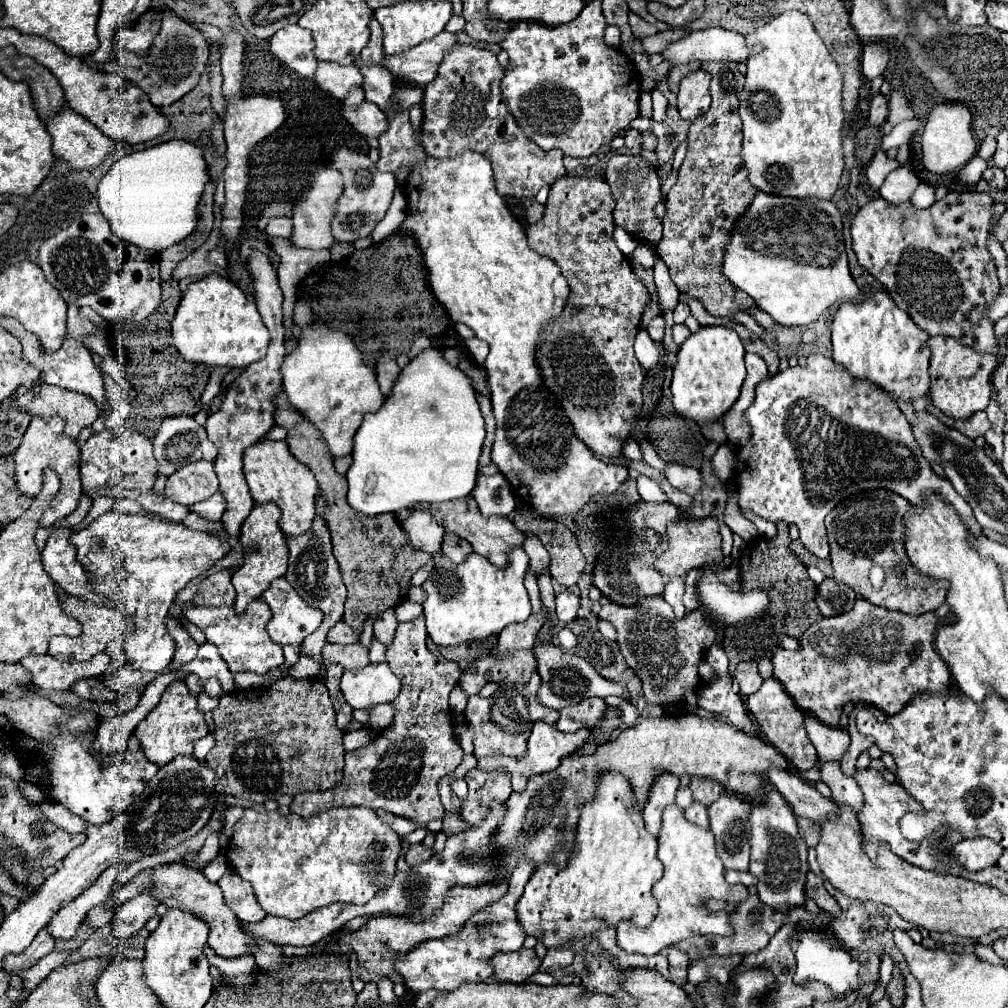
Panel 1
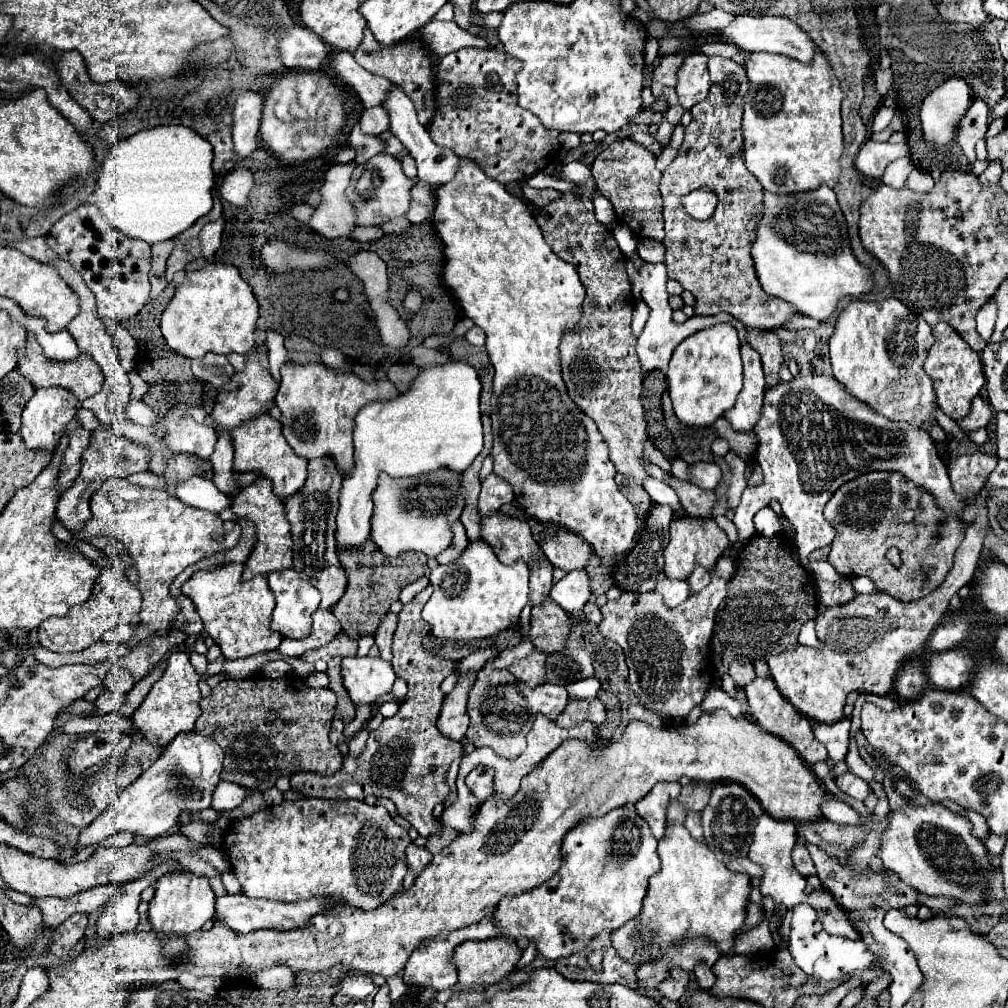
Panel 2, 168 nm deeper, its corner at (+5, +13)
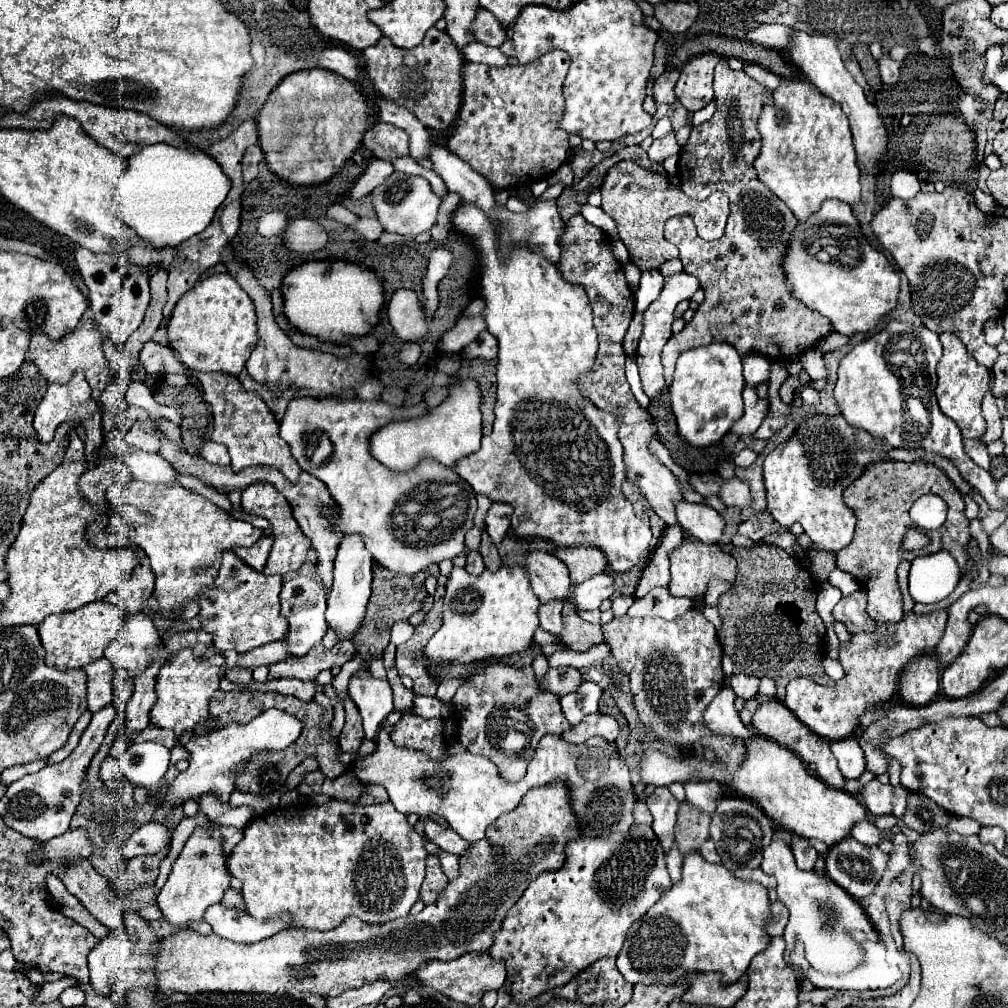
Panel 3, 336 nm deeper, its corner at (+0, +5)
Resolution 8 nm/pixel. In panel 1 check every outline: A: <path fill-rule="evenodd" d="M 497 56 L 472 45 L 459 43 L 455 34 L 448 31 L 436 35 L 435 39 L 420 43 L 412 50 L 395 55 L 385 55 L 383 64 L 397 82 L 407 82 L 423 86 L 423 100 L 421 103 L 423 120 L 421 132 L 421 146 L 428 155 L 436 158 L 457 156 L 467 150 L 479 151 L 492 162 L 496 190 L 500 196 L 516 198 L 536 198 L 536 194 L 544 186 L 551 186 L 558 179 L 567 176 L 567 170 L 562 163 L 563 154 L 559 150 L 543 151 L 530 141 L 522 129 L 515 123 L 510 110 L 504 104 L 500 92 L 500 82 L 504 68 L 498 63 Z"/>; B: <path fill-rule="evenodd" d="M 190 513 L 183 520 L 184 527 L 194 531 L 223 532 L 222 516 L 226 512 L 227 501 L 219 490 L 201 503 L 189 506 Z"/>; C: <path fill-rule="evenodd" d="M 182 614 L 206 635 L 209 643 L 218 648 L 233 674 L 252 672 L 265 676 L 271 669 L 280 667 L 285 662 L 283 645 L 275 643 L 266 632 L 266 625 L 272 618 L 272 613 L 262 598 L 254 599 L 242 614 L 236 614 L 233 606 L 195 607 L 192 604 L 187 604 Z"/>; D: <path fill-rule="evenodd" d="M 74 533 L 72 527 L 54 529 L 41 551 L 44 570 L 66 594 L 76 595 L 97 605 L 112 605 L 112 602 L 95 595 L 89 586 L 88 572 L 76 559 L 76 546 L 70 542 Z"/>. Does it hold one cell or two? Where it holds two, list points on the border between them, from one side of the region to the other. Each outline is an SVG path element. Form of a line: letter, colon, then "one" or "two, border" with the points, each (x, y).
A: two, border (458, 41), (442, 57), (436, 75), (423, 86)
B: two, border (190, 512), (193, 511), (200, 517), (220, 522)
C: one
D: one

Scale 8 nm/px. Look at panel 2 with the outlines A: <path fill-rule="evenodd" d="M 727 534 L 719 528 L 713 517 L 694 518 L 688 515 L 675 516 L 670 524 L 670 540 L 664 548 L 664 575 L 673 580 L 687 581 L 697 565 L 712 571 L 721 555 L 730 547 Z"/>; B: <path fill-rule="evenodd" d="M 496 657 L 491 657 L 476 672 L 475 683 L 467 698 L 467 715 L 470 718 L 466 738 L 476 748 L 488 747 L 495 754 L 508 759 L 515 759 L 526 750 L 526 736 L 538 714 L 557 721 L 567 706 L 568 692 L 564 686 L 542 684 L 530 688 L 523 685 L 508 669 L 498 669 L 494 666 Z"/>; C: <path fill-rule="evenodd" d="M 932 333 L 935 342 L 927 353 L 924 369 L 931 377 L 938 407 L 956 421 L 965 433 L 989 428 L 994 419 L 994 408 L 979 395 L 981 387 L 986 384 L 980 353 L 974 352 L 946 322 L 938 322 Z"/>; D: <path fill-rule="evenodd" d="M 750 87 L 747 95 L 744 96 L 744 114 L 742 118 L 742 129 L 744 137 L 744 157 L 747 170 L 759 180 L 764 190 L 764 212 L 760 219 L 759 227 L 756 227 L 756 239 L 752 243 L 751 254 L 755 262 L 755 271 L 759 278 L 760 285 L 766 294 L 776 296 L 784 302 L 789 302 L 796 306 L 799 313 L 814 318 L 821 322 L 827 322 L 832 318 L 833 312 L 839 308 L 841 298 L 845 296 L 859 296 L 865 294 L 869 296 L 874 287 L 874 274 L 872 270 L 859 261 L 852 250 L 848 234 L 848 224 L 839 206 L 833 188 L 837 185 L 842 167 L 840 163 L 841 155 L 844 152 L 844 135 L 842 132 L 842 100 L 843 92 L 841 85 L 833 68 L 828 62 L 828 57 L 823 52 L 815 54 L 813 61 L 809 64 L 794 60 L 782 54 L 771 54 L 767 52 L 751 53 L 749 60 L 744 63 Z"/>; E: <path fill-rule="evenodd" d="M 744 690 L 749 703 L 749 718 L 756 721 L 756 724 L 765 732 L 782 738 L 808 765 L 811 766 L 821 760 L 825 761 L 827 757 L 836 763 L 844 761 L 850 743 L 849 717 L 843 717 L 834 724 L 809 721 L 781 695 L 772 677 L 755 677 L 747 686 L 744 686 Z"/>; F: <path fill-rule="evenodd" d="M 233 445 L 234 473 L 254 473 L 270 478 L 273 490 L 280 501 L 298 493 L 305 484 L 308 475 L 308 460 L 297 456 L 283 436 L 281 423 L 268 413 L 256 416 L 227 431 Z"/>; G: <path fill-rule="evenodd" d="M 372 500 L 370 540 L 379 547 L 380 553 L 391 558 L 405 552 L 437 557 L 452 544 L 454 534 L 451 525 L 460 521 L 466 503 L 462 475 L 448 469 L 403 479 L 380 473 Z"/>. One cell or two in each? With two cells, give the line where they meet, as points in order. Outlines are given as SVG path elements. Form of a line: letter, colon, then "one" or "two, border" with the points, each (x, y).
A: one
B: one
C: two, border (978, 395), (971, 401), (969, 412), (957, 422)
D: two, border (832, 189), (826, 184), (821, 184), (814, 189), (796, 193), (776, 194), (766, 191)
E: two, border (812, 721), (813, 735), (824, 747), (828, 756)
F: one
G: one

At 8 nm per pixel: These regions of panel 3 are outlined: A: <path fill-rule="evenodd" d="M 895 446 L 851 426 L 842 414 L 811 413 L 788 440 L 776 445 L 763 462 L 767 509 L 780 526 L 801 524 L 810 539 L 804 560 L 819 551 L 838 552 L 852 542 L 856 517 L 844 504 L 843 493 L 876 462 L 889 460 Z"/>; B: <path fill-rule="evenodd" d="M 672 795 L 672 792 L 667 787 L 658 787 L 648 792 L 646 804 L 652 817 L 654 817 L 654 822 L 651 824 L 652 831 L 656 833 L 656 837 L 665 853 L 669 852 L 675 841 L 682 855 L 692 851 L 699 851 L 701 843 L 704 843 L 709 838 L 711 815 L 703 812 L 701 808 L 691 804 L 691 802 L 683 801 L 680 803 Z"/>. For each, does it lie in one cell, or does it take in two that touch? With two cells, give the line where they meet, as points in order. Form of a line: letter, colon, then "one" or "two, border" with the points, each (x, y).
A: one
B: two, border (681, 803), (676, 812), (675, 840)

